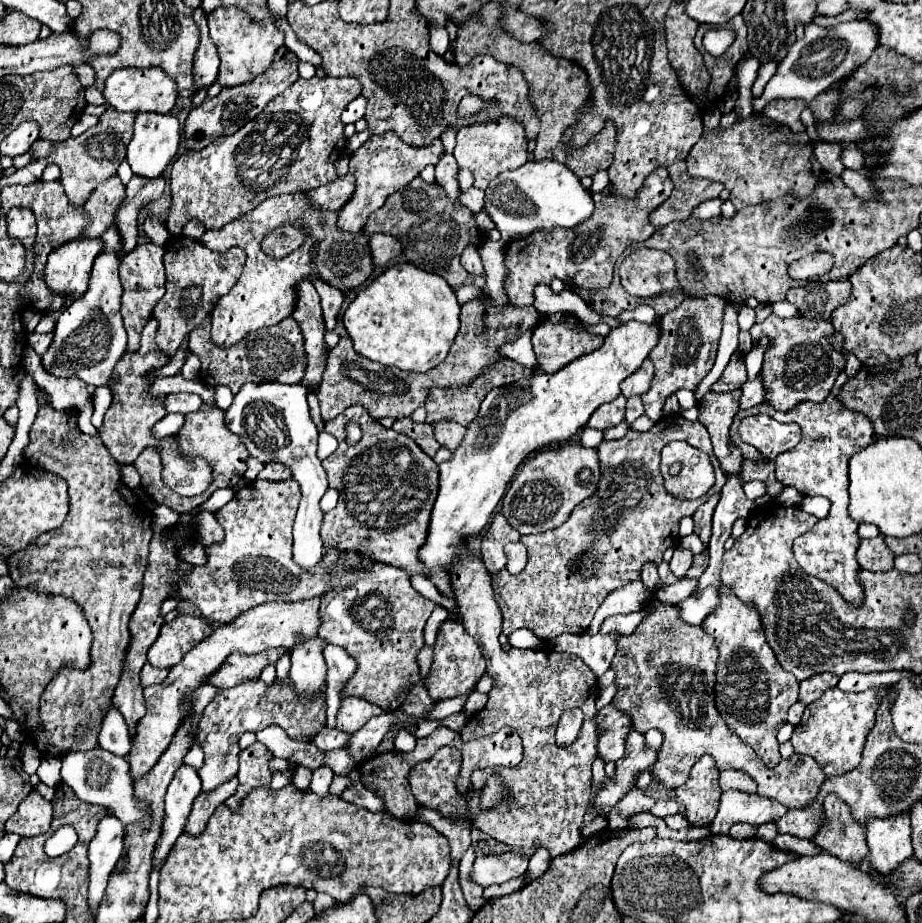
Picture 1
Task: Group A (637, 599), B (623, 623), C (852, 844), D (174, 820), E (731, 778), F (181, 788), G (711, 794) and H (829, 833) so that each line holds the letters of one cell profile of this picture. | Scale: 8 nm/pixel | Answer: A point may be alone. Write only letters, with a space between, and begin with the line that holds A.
A
B
C H
D F
E
G

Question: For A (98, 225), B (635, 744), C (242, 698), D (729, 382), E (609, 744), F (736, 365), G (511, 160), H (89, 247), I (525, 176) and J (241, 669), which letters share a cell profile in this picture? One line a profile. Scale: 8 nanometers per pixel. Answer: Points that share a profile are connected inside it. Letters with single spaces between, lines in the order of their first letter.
A
B
C
D F
E
G
H
I
J

